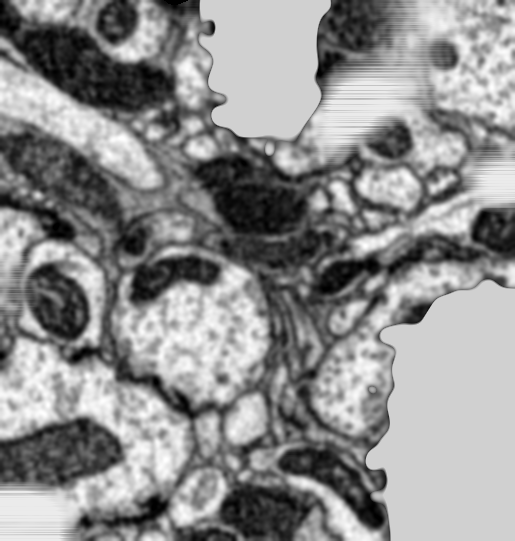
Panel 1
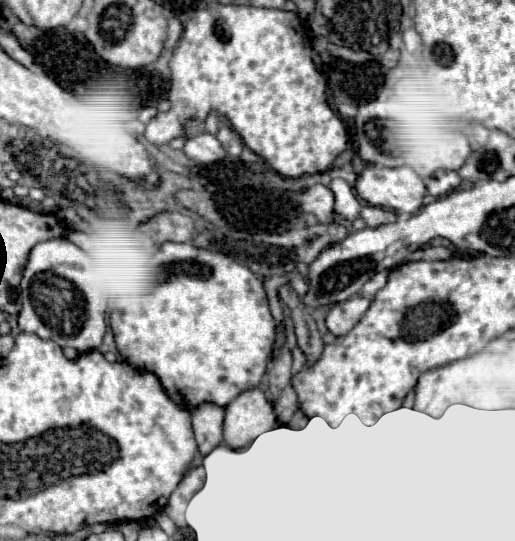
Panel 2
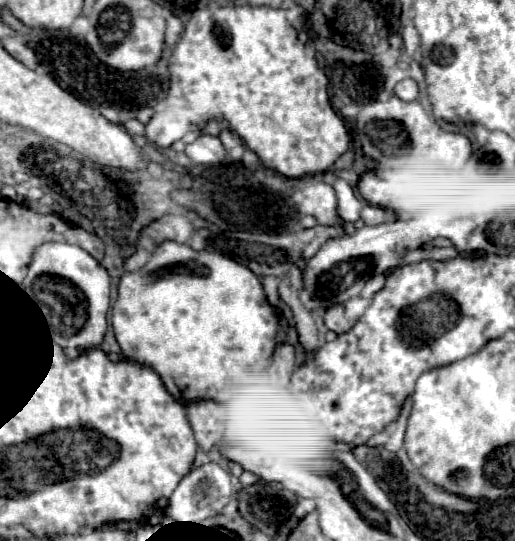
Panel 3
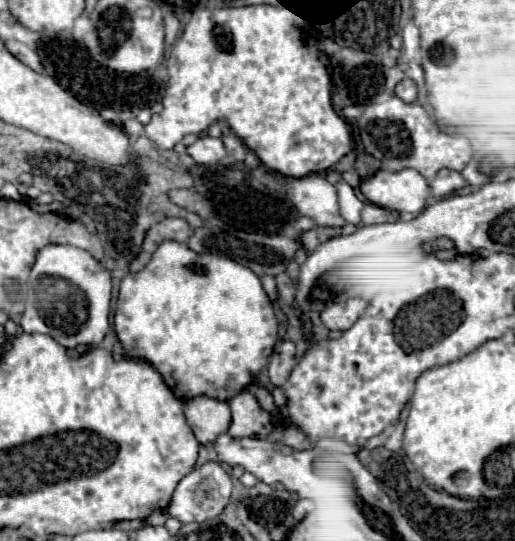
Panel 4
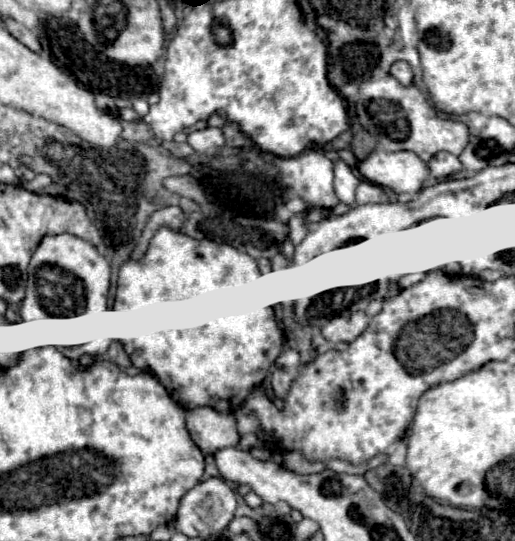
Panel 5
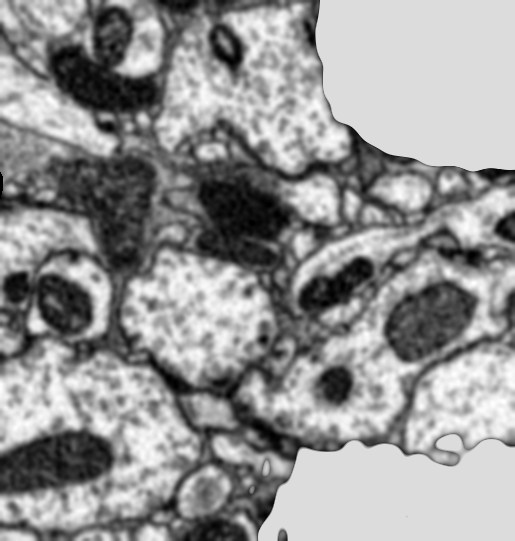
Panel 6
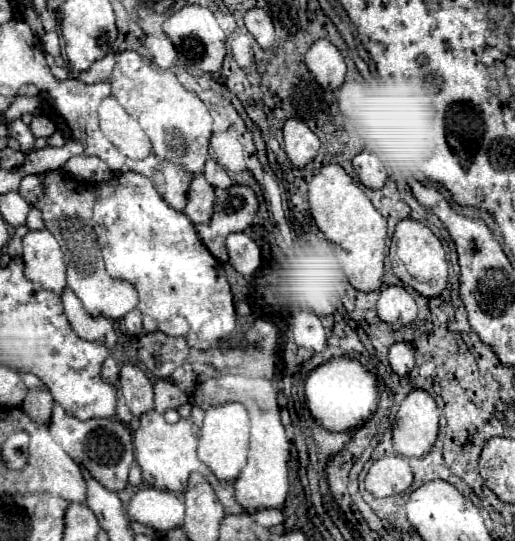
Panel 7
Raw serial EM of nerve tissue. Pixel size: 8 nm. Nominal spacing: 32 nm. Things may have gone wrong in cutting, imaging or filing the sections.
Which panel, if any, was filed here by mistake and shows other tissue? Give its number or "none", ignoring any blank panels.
7

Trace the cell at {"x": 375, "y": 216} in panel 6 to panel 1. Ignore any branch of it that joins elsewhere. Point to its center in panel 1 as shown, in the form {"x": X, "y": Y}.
{"x": 375, "y": 218}

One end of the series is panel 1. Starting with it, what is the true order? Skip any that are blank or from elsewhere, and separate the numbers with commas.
1, 2, 3, 4, 5, 6

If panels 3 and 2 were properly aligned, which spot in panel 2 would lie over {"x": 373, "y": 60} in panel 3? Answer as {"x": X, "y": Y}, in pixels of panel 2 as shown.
{"x": 373, "y": 60}

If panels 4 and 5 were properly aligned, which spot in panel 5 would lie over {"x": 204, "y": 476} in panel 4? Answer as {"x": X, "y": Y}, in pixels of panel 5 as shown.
{"x": 208, "y": 492}

